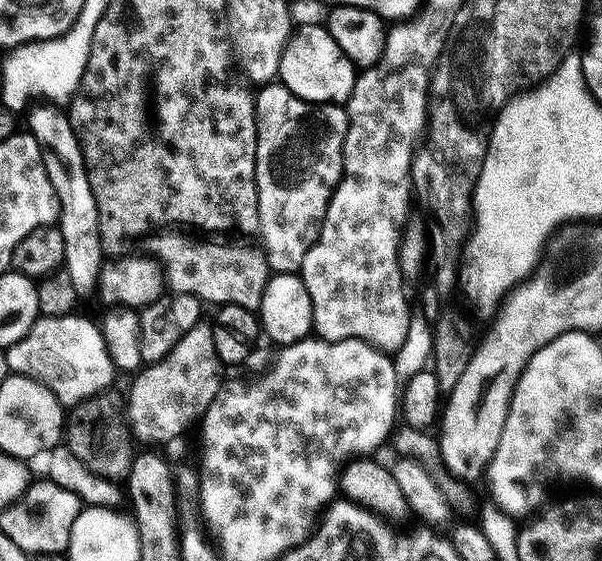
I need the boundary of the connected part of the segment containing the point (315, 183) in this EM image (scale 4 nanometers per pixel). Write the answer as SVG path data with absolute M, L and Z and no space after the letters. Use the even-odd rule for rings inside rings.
M268 83L254 94L255 99L255 182L257 183L257 207L259 208L258 240L264 257L267 259L267 268L272 274L299 273L303 267L303 260L309 250L315 246L319 238L319 232L323 226L323 220L327 214L327 208L339 180L343 178L343 148L345 147L345 135L347 134L347 111L339 103L312 103L302 101L297 95L293 95L282 83Z

